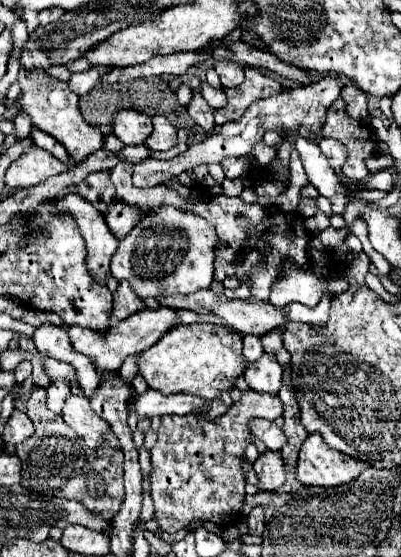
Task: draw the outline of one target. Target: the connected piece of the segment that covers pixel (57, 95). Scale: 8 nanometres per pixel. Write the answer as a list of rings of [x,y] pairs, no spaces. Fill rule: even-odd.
[[[19,69],[19,83],[21,83],[21,91],[23,91],[21,111],[31,115],[33,125],[37,129],[53,135],[67,149],[69,157],[75,163],[81,163],[91,153],[103,149],[105,135],[97,127],[85,123],[85,119],[83,119],[83,115],[79,111],[79,95],[75,95],[69,89],[69,81],[57,81],[57,79],[53,79],[45,71],[25,71],[25,69]]]

